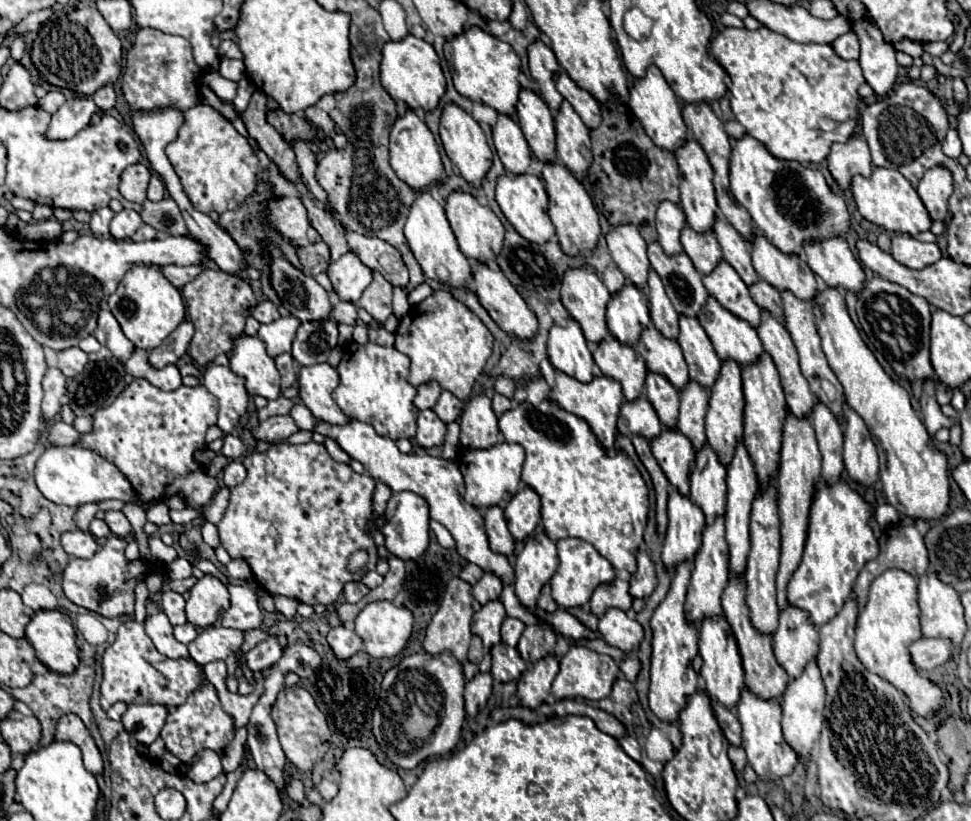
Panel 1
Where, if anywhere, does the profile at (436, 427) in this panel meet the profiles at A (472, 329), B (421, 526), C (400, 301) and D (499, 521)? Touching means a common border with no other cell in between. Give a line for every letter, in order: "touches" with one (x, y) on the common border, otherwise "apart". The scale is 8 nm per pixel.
A: apart
B: apart
C: apart
D: apart

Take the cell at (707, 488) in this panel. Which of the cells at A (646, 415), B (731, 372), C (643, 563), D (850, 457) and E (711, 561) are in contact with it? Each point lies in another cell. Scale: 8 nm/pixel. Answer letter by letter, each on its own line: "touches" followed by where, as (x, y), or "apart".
A: apart
B: touches (715, 451)
C: apart
D: apart
E: touches (715, 516)

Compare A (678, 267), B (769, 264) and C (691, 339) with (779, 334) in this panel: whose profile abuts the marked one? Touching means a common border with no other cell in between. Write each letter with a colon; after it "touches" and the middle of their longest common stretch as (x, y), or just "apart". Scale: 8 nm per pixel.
A: apart
B: apart
C: apart

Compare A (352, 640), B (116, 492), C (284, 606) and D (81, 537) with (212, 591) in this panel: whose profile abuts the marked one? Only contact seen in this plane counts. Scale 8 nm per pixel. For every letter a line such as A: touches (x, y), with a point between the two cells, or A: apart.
A: apart
B: apart
C: apart
D: apart

